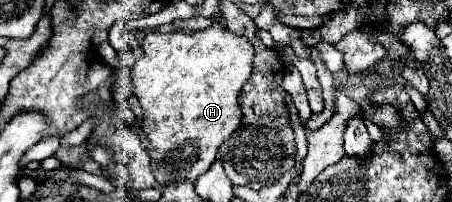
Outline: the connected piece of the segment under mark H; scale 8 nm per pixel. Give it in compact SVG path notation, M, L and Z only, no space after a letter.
M217 18L215 24L193 34L147 34L141 42L141 50L145 58L139 58L133 64L129 80L133 84L133 96L139 100L143 110L141 128L149 140L151 170L155 174L155 180L161 186L183 180L195 182L209 170L209 166L217 158L219 146L233 134L233 130L241 122L237 96L253 72L253 46L245 36L229 34L229 30L225 30L221 26L221 20Z

